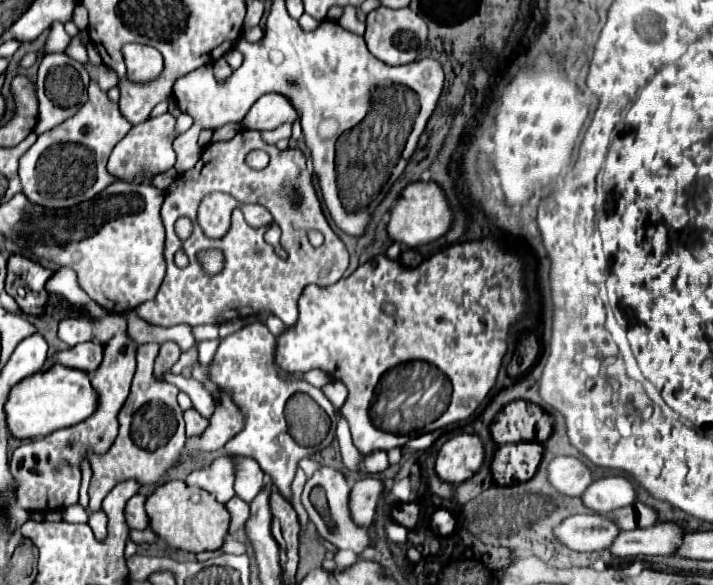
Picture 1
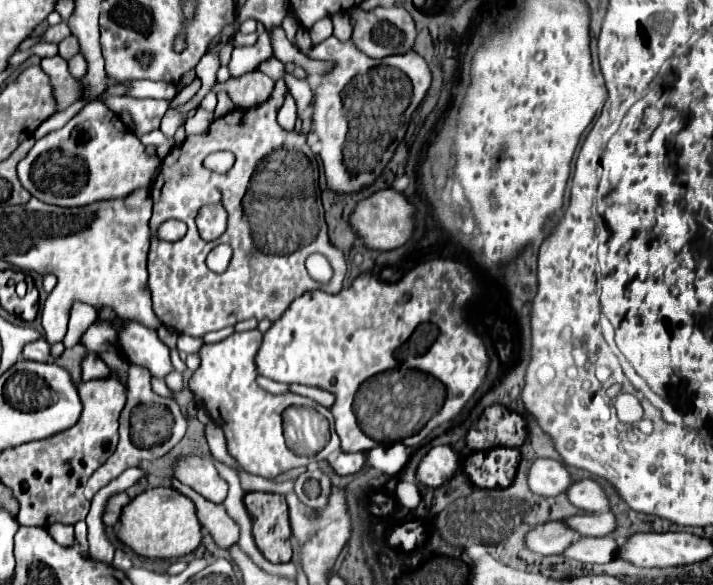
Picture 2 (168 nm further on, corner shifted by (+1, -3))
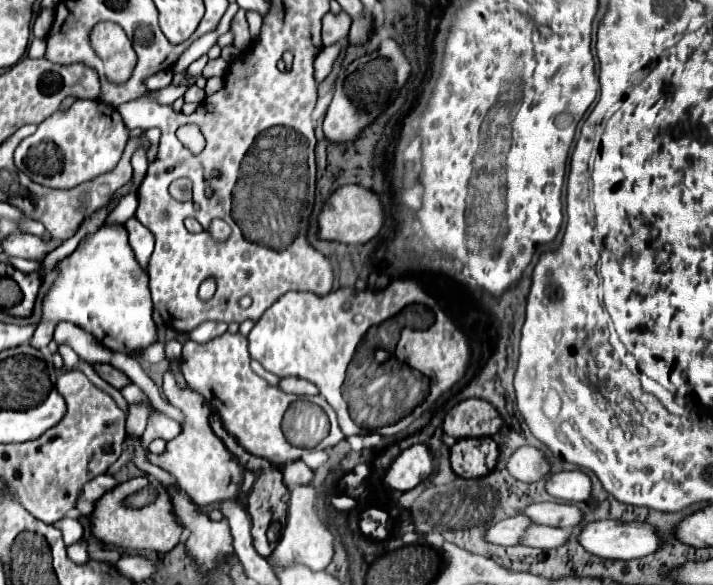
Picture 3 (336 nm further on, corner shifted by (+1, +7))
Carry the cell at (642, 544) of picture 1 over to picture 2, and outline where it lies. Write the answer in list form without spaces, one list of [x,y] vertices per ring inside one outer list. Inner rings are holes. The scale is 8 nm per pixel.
[[[613,536],[581,538],[575,544],[569,544],[563,556],[579,560],[583,564],[605,564],[617,558],[617,540]]]

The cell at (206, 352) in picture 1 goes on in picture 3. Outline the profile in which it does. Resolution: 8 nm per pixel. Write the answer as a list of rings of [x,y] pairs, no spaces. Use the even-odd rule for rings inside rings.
[[[168,370],[163,378],[163,392],[175,408],[183,410],[187,422],[183,424],[183,432],[167,442],[167,450],[163,456],[149,454],[149,462],[165,468],[171,476],[177,478],[181,490],[185,490],[195,504],[213,504],[223,502],[225,498],[237,498],[241,492],[243,470],[231,452],[225,448],[223,440],[217,438],[209,426],[209,406],[203,396],[193,388],[181,388],[175,380],[175,374]]]

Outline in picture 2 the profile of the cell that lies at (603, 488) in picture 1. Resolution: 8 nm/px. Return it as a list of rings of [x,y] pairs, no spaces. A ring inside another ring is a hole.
[[[595,480],[573,482],[567,490],[567,498],[573,506],[577,506],[583,512],[607,512],[609,510],[609,500],[603,488]]]

